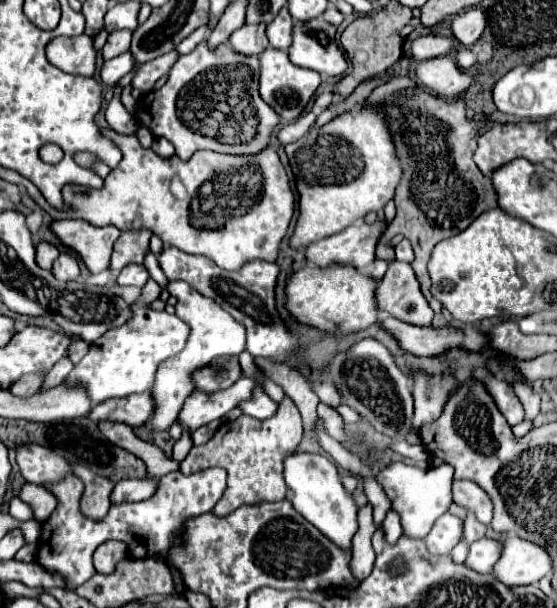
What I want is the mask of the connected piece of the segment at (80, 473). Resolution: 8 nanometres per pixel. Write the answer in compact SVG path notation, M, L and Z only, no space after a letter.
M72 464L72 470L78 478L84 480L84 496L82 496L82 512L88 514L92 520L102 520L110 508L110 494L114 490L114 484L108 482L108 478L100 478L92 474L84 466Z

